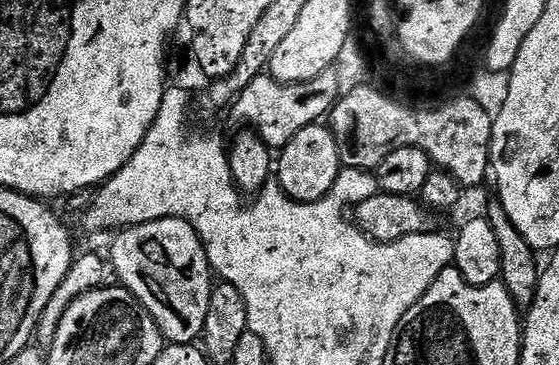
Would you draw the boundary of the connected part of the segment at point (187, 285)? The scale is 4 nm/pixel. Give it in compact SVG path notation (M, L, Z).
M168 217L167 219L159 219L158 221L148 221L146 225L135 225L128 229L120 230L116 234L117 237L113 241L113 263L111 259L111 265L117 268L117 277L122 286L128 289L133 294L138 303L146 309L147 312L155 319L155 323L161 329L161 336L165 338L166 342L175 345L188 345L190 343L197 343L202 340L205 332L205 324L207 323L207 307L211 305L211 295L213 294L213 287L215 284L214 274L209 267L209 260L205 254L205 248L201 242L201 237L193 228L189 221L184 221L178 217Z

